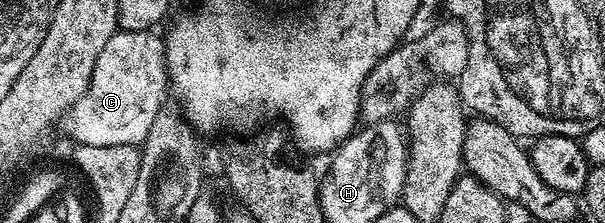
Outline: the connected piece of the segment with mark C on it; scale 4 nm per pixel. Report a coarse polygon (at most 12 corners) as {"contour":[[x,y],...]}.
{"contour":[[117,30],[60,120],[76,145],[143,144],[163,38]]}

